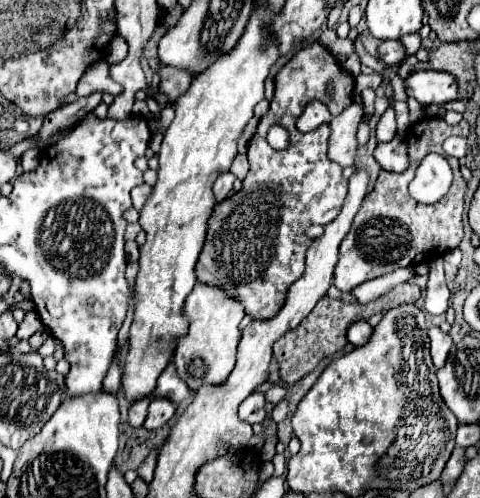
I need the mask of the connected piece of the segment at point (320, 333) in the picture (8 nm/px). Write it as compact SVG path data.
M401 283L397 287L393 287L387 295L367 303L367 305L359 305L359 303L343 303L339 299L329 299L329 297L323 297L319 301L319 305L311 311L311 315L301 321L301 325L297 329L291 329L289 333L285 333L275 345L273 345L273 355L275 359L279 361L279 373L281 373L281 379L285 381L285 385L293 385L295 381L299 381L301 377L305 377L307 373L311 373L319 361L331 353L337 353L341 351L341 345L345 345L347 341L347 327L355 321L367 321L371 315L377 315L377 313L383 313L383 311L389 311L397 305L403 305L403 303L415 303L417 299L421 297L421 289L413 283Z

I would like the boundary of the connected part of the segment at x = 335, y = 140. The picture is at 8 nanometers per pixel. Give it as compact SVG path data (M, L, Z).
M351 103L341 115L331 119L331 137L329 137L329 159L341 167L353 165L357 151L357 127L363 117L363 107Z

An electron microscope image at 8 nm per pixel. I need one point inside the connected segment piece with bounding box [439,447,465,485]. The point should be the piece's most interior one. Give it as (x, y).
(454, 466)

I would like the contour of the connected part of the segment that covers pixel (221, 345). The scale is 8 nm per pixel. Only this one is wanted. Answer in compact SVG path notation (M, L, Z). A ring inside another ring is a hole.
M197 283L185 299L183 309L183 315L189 319L189 331L175 345L173 363L177 367L177 375L193 393L197 393L203 385L223 385L235 365L235 349L241 337L239 321L245 315L241 305L237 305L231 297L225 297L221 289Z

